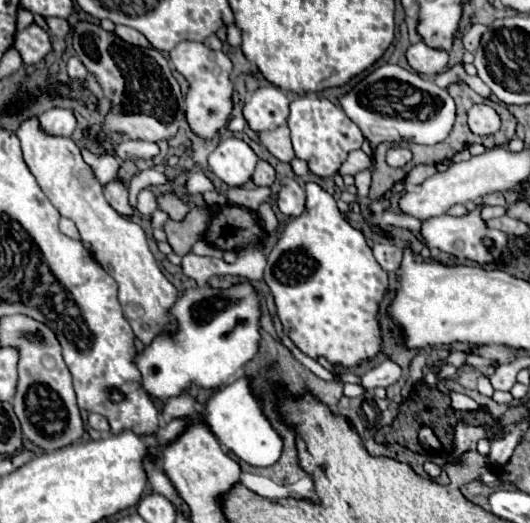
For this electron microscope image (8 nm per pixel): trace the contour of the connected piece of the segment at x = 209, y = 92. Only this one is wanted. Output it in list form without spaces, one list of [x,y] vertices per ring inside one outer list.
[[[183,40],[179,42],[171,52],[169,52],[171,64],[177,68],[179,74],[185,76],[189,82],[189,92],[185,98],[185,116],[189,122],[189,128],[205,140],[211,140],[221,128],[227,126],[233,110],[233,84],[231,84],[231,70],[233,64],[229,56],[223,50],[211,50],[201,42],[191,42]]]

